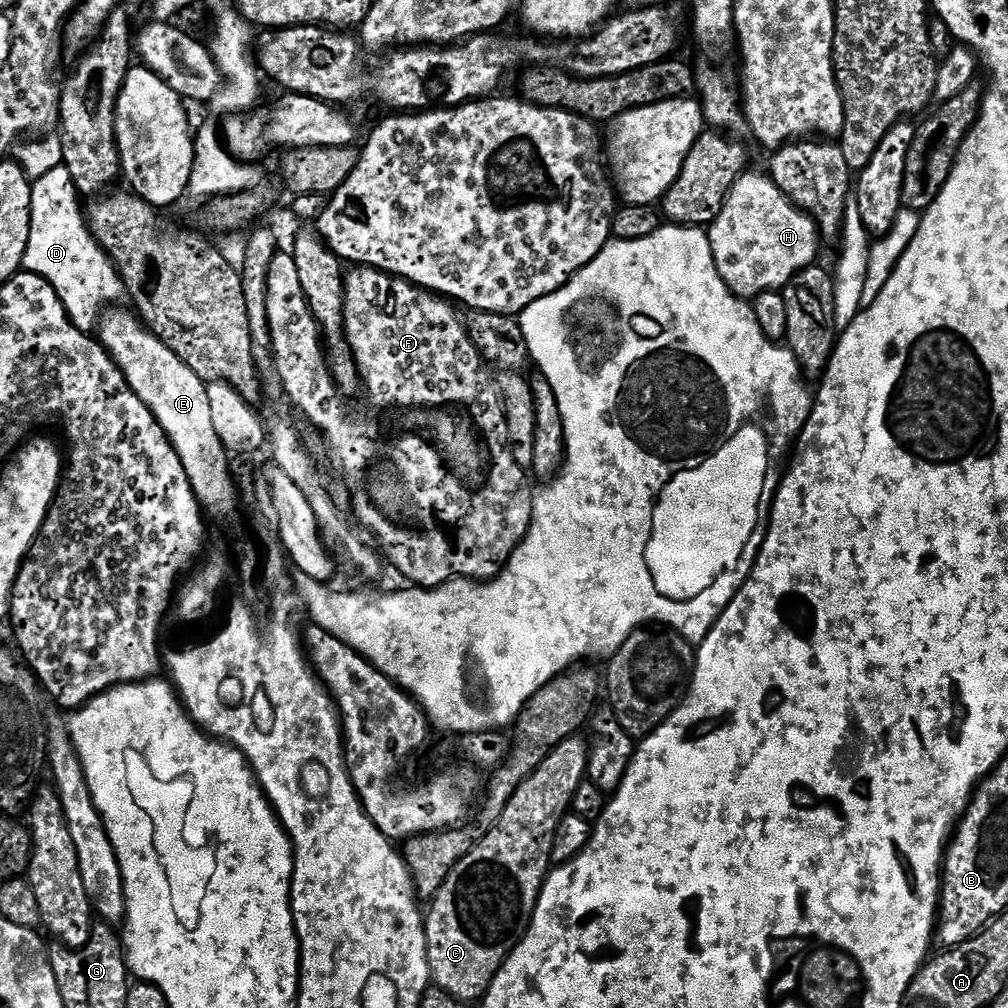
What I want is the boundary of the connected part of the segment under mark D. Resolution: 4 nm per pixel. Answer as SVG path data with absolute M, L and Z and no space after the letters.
M64 165L33 181L31 190L30 239L23 255L23 269L46 278L55 288L74 326L83 332L97 329L104 307L125 297L124 282L91 234L80 195Z

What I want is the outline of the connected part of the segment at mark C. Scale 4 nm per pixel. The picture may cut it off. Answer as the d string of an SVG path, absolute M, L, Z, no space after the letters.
M574 735L562 742L549 756L529 774L523 784L510 798L506 810L491 825L484 837L477 839L472 851L467 852L450 870L442 882L436 896L431 897L432 909L427 909L424 933L428 943L428 965L435 987L449 992L461 1002L479 1001L488 992L498 970L508 961L508 956L518 946L518 942L528 933L532 925L534 910L538 906L540 891L548 876L552 863L554 834L566 813L571 809L572 799L578 786L588 775L587 739L580 740Z

